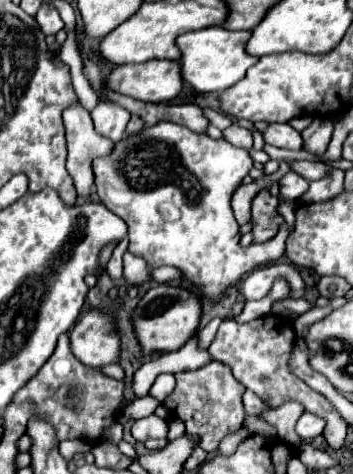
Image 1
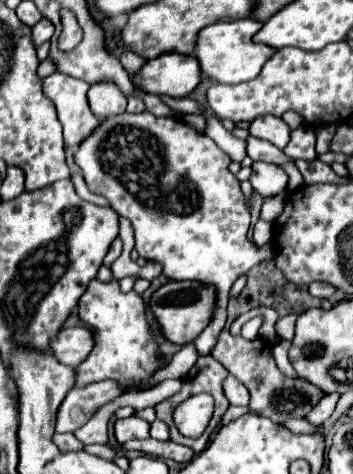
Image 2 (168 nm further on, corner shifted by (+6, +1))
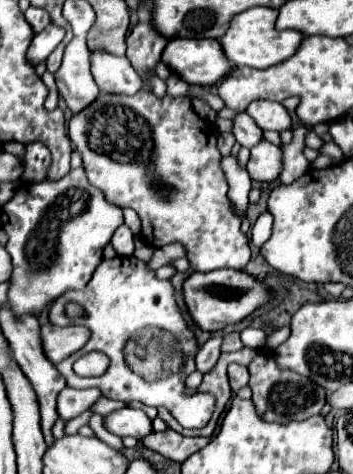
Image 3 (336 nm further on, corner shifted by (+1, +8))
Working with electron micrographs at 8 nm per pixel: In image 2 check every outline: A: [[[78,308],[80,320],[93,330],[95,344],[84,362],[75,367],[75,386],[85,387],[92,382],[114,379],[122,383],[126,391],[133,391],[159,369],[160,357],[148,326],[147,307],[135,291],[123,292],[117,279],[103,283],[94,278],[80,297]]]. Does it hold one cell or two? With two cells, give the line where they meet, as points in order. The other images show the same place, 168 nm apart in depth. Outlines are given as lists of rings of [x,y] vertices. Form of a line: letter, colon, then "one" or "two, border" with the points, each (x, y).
A: one

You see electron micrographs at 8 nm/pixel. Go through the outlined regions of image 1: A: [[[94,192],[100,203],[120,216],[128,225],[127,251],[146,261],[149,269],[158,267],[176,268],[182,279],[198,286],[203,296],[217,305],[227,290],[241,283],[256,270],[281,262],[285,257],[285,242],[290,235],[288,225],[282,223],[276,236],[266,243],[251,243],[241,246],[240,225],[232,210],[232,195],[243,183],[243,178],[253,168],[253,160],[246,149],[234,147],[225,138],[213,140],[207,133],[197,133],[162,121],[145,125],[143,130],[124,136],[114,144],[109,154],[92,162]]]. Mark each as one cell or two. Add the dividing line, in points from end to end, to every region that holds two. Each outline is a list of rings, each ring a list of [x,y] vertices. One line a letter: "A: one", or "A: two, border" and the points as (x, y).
A: one

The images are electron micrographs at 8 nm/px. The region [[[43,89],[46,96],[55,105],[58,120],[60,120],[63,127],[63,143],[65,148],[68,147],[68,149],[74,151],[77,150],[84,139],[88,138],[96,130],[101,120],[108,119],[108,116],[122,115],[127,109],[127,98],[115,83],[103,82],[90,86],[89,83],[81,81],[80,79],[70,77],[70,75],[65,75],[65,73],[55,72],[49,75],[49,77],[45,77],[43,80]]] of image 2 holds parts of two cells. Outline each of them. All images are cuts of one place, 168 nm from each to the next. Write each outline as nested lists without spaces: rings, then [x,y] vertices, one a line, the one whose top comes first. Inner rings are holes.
[[[55,72],[43,80],[44,93],[54,103],[63,127],[65,148],[74,151],[101,122],[90,110],[87,98],[89,88],[89,83],[61,72]]]
[[[95,83],[90,86],[87,98],[90,110],[99,120],[122,115],[127,109],[127,98],[115,83]]]

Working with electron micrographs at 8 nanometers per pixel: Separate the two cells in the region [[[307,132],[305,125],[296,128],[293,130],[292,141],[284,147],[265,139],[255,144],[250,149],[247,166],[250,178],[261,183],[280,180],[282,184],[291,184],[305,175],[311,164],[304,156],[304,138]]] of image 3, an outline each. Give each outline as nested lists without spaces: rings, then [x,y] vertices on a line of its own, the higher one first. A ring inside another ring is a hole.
[[[305,125],[296,128],[293,130],[292,141],[282,147],[282,170],[278,178],[282,184],[291,184],[310,168],[311,163],[304,156],[304,138],[307,132]]]
[[[261,140],[251,149],[247,166],[248,174],[257,182],[275,182],[282,170],[282,147],[269,140]]]

